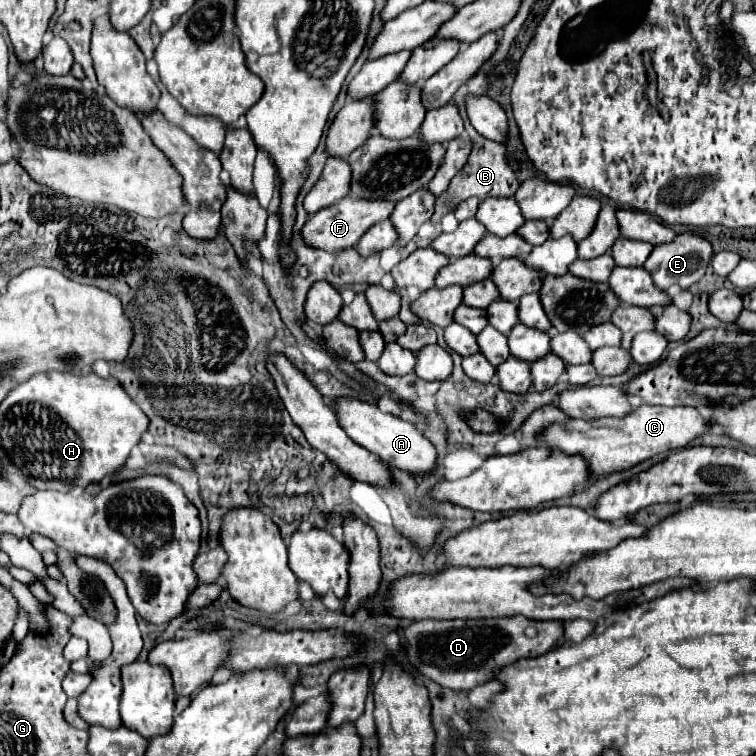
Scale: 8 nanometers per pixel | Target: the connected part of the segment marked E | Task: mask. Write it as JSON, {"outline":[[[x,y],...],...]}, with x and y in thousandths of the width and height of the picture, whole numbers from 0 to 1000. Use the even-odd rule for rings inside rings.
{"outline":[[[901,308],[888,321],[866,324],[861,337],[856,340],[851,356],[864,366],[866,380],[874,385],[885,385],[890,377],[896,377],[901,382],[911,382],[917,374],[922,374],[933,364],[940,337],[943,337],[943,332],[940,332],[938,319],[933,319],[930,313],[914,311],[914,308]]]}

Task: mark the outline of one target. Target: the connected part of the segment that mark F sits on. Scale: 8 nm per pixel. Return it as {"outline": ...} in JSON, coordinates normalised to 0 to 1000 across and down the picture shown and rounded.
{"outline":[[[454,261],[451,266],[440,269],[438,274],[425,276],[417,284],[411,284],[398,303],[398,313],[401,313],[403,324],[427,329],[433,335],[464,329],[472,324],[472,319],[480,313],[480,308],[491,298],[512,290],[517,284],[520,274],[522,274],[520,266],[467,266],[467,261]]]}

